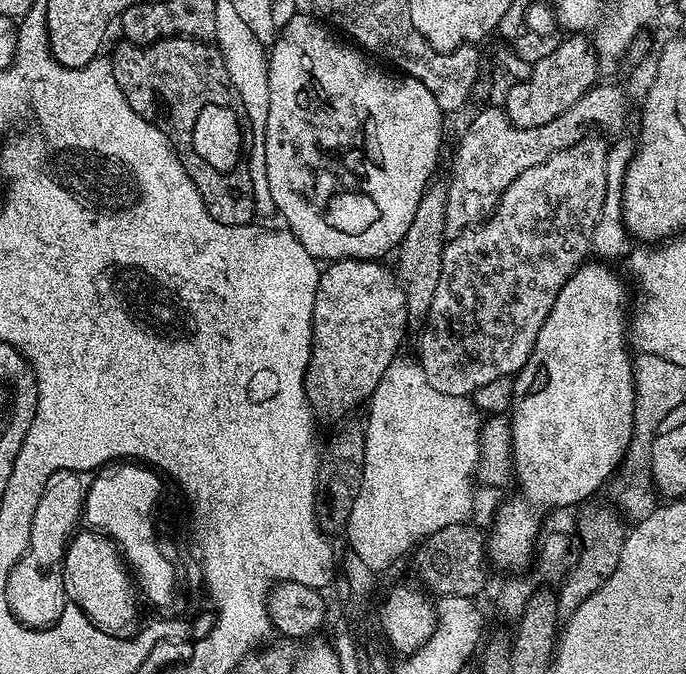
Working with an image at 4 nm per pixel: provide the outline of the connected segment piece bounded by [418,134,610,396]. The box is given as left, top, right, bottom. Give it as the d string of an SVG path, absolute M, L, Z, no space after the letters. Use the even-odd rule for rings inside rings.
M589 134L577 139L574 146L550 154L546 162L538 162L522 170L522 174L518 174L518 178L514 178L514 182L506 186L506 190L500 195L500 200L496 204L496 209L483 224L475 225L468 231L451 237L445 243L442 254L442 278L438 278L438 290L434 290L434 302L430 302L428 318L422 324L424 333L420 336L420 356L418 355L418 362L422 370L426 370L426 379L430 381L430 386L434 386L434 390L442 390L442 394L472 396L479 388L486 386L486 382L494 382L494 378L515 377L520 367L530 358L534 350L534 342L538 338L538 330L542 330L542 322L546 322L546 314L550 314L550 306L554 306L554 298L558 298L558 290L562 290L562 286L566 286L568 279L576 273L576 269L585 263L587 256L584 255L589 255L594 226L602 214L602 202L606 198L608 189L610 145L604 140L607 139L603 135Z

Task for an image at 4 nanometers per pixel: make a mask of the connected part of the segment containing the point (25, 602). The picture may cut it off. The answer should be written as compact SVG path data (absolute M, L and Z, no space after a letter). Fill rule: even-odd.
M48 470L42 494L33 503L33 517L22 529L18 555L8 567L4 578L4 607L8 608L8 616L12 616L12 624L16 628L24 628L24 632L56 632L60 624L64 624L64 614L60 608L66 602L63 588L64 551L76 527L76 519L81 519L84 500L92 484L93 473L86 470Z

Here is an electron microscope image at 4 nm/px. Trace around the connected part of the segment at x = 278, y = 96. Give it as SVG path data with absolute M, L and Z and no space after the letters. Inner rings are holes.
M297 14L294 18L290 18L290 22L286 22L284 28L279 29L278 35L275 37L274 43L271 45L268 53L268 85L270 86L270 110L266 114L266 178L270 182L270 198L272 199L273 209L285 220L287 231L293 232L298 238L298 242L302 242L302 246L306 246L306 250L311 256L315 256L324 262L333 260L374 260L384 258L388 251L395 249L403 240L406 230L410 230L410 222L414 222L414 214L418 214L418 202L422 202L422 194L428 188L432 176L436 172L436 163L440 160L440 143L444 140L444 120L445 113L441 112L438 102L434 102L434 94L430 94L430 90L426 90L426 86L422 86L422 82L418 82L418 78L397 74L395 71L387 70L383 72L379 68L379 63L371 64L369 57L365 55L359 47L353 46L351 43L345 42L339 35L331 36L322 25L319 19L311 20L308 14Z

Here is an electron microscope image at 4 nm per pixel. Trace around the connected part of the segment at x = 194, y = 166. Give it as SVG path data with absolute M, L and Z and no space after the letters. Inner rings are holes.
M171 36L153 44L120 42L110 53L110 59L114 82L118 82L126 102L130 102L132 109L143 120L153 121L168 137L210 218L226 226L253 223L258 213L250 174L246 170L223 172L212 169L198 156L192 145L192 131L202 108L207 104L227 105L234 96L220 49L202 40L189 40L187 36Z

